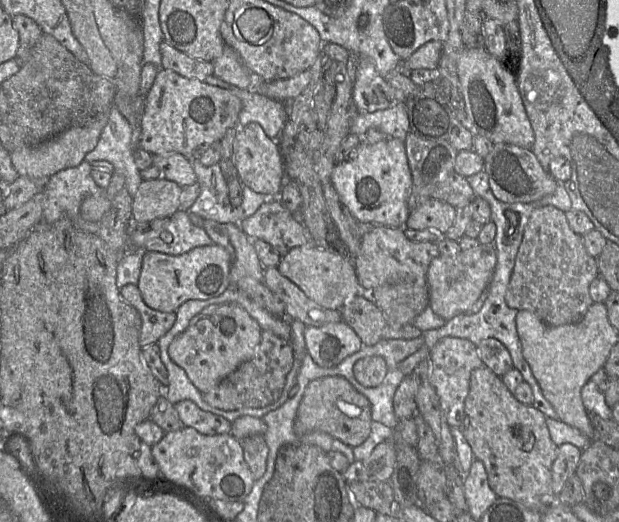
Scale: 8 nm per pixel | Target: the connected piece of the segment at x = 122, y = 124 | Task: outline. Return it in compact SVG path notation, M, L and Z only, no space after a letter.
M113 105L97 146L85 156L86 162L107 161L114 167L114 172L125 178L125 187L134 196L140 186L140 177L134 159L132 147L132 128L127 119Z

